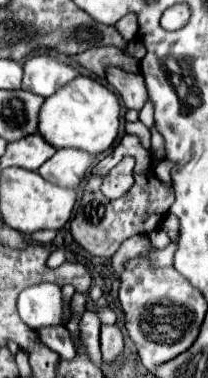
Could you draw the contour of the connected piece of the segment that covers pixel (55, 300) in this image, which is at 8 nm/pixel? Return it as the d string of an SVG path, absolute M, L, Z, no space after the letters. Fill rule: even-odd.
M39 283L27 287L17 297L19 317L33 329L45 325L59 325L63 319L61 287L53 283Z

